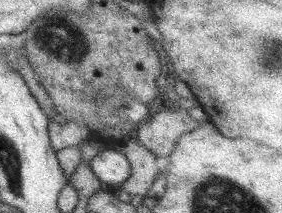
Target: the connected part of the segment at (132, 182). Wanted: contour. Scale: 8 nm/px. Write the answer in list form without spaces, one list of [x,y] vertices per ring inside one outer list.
[[[134,137],[133,140],[116,144],[114,150],[120,150],[124,154],[130,167],[130,174],[122,184],[119,184],[117,190],[127,192],[130,196],[145,197],[152,181],[161,170],[162,162]]]

